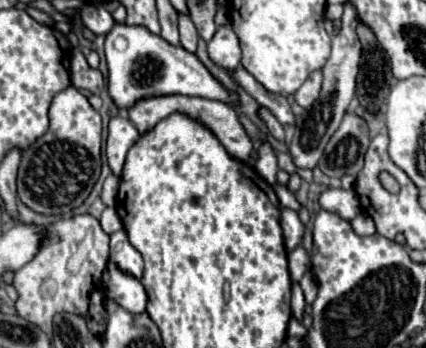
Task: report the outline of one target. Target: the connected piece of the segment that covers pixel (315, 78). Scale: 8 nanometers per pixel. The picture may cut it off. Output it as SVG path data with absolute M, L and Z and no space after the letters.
M312 72L308 76L308 80L298 88L298 92L294 94L296 102L302 108L310 108L314 104L314 100L320 96L320 86L322 86L322 72Z

